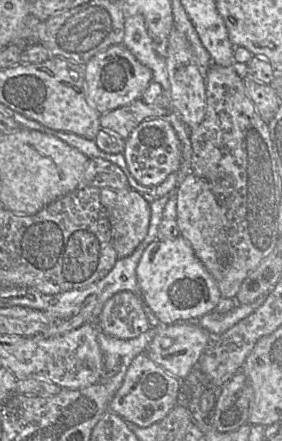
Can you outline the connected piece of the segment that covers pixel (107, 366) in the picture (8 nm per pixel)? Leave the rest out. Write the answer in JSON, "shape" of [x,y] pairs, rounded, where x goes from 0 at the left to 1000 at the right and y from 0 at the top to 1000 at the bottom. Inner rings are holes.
{"shape":[[[543,739],[472,769],[418,769],[348,748],[348,773],[365,803],[372,848],[440,841],[443,853],[468,816],[518,796],[550,757],[553,741]]]}

